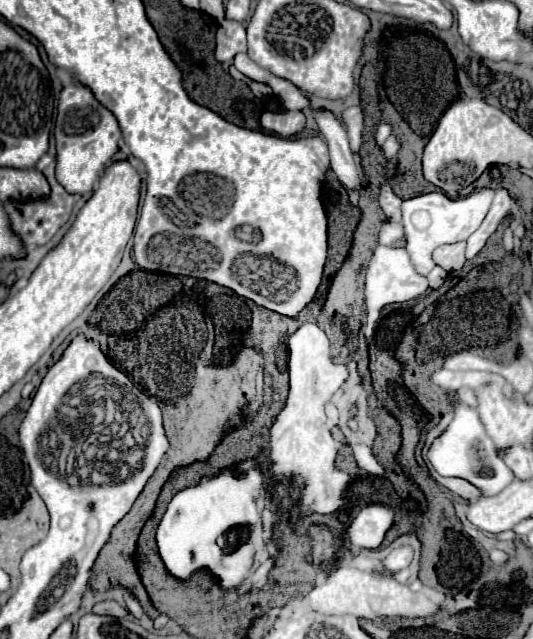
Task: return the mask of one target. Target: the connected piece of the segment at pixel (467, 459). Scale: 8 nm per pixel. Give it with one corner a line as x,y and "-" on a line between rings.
446,391
450,397
450,405
452,405
452,421
450,425
444,429
444,433
440,433
430,447
424,453
424,463
428,469
436,471
440,477
460,477
466,479
468,483
472,483
482,497
490,497
490,495
498,495
512,479
514,473
506,467
506,463
502,461
502,457
498,455
498,449
494,445
494,441
486,435
484,425
478,417
478,411
470,405
466,405
456,391

